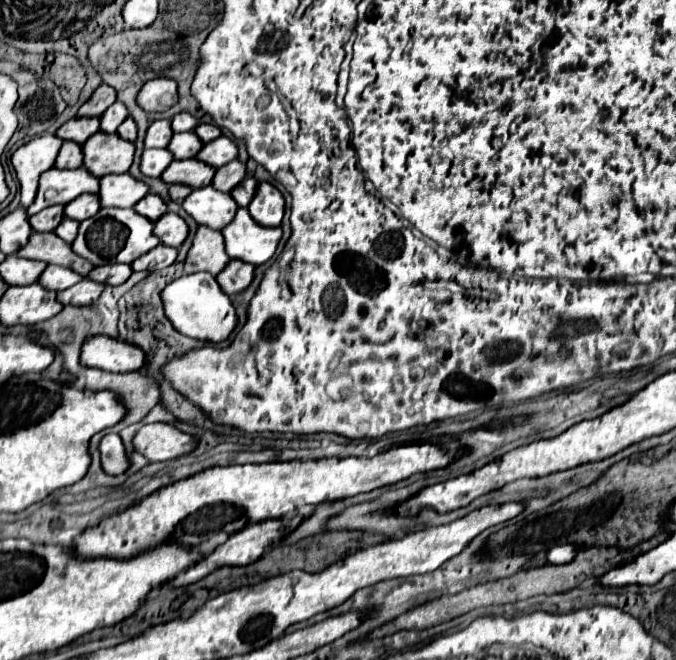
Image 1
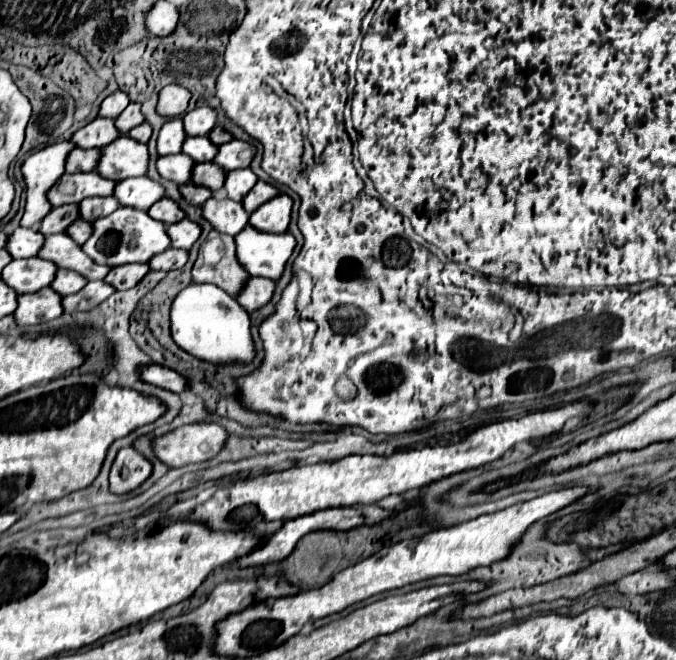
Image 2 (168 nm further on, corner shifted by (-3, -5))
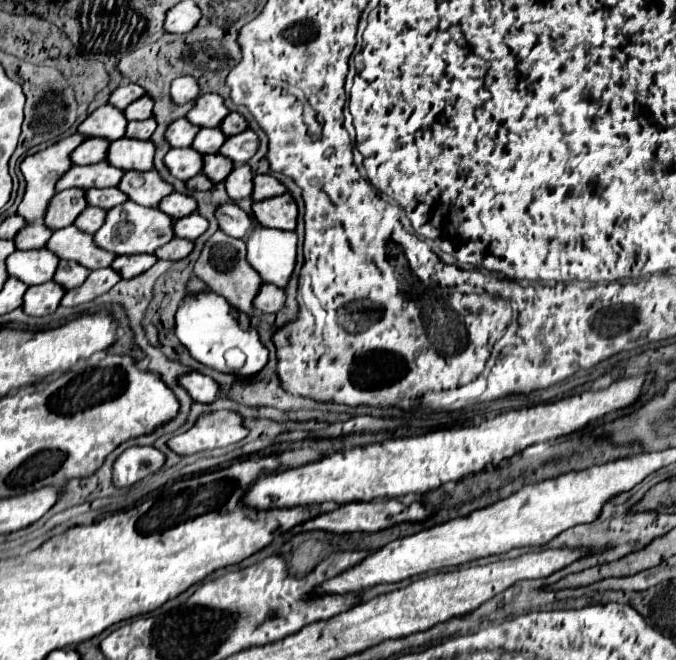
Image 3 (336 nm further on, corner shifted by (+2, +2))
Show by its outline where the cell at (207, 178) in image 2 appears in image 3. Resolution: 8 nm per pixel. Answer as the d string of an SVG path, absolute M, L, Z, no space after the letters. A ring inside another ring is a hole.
M220 153L204 157L204 171L202 173L206 173L212 179L212 183L224 181L232 169L234 169L232 159L228 159L228 157L220 155Z

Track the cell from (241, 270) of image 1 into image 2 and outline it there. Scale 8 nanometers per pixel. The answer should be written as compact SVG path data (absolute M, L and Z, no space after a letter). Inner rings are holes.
M251 276L249 282L245 282L241 286L241 292L237 294L235 300L251 314L251 312L255 312L257 308L261 308L263 304L267 304L271 300L273 290L275 290L275 282L271 282L269 278Z

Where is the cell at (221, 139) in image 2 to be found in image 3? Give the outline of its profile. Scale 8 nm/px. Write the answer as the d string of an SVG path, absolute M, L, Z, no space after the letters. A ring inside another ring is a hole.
M230 113L230 115L222 121L220 129L222 129L226 135L232 137L232 135L238 135L238 133L246 131L246 129L248 129L248 123L246 123L246 119L244 119L240 113Z

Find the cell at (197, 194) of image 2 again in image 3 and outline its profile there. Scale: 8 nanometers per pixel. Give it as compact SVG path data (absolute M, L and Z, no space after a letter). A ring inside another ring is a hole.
M204 173L192 177L190 181L186 181L186 185L188 185L188 189L192 189L192 191L208 191L208 189L214 187L214 183L212 183Z

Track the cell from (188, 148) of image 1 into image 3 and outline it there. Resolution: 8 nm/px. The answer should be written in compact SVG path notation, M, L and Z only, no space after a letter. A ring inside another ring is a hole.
M214 127L214 129L200 129L200 135L196 135L192 147L200 153L218 153L220 147L224 145L226 141L226 135L222 133L220 127Z

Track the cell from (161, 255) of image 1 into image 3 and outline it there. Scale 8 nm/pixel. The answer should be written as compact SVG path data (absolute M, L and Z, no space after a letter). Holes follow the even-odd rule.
M174 237L172 241L168 241L164 247L160 247L160 251L156 251L154 255L158 259L170 259L170 261L180 261L184 257L188 257L194 249L194 241L192 239L180 239Z

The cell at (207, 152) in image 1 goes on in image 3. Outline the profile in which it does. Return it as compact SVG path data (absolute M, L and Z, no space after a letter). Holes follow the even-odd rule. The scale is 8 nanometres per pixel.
M248 129L244 133L228 137L226 143L222 145L220 153L226 155L226 157L232 157L236 165L242 165L242 163L246 163L248 159L254 157L254 153L258 151L258 145L260 145L258 135L252 129Z

